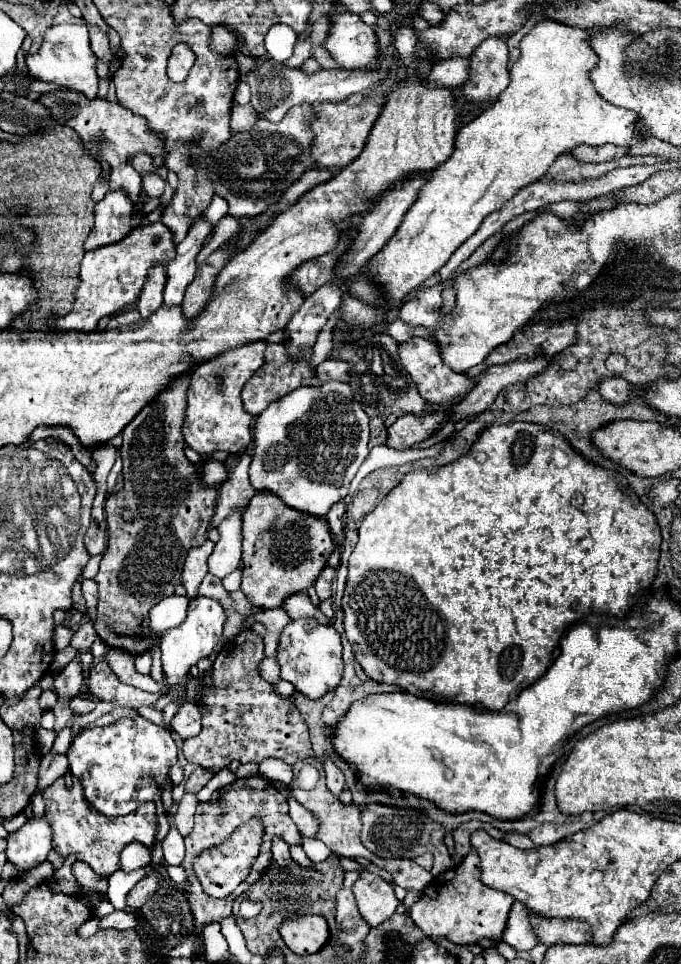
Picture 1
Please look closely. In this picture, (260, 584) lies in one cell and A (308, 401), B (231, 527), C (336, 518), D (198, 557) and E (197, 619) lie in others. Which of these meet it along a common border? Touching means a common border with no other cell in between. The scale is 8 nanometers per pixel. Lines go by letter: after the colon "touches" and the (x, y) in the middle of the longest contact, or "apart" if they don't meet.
A: touches (290, 506)
B: touches (241, 536)
C: touches (330, 532)
D: apart
E: apart

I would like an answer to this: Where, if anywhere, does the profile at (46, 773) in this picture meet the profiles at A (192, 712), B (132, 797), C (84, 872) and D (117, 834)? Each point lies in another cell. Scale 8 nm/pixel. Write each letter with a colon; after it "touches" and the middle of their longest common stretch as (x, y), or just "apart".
A: apart
B: touches (68, 762)
C: apart
D: touches (52, 782)

